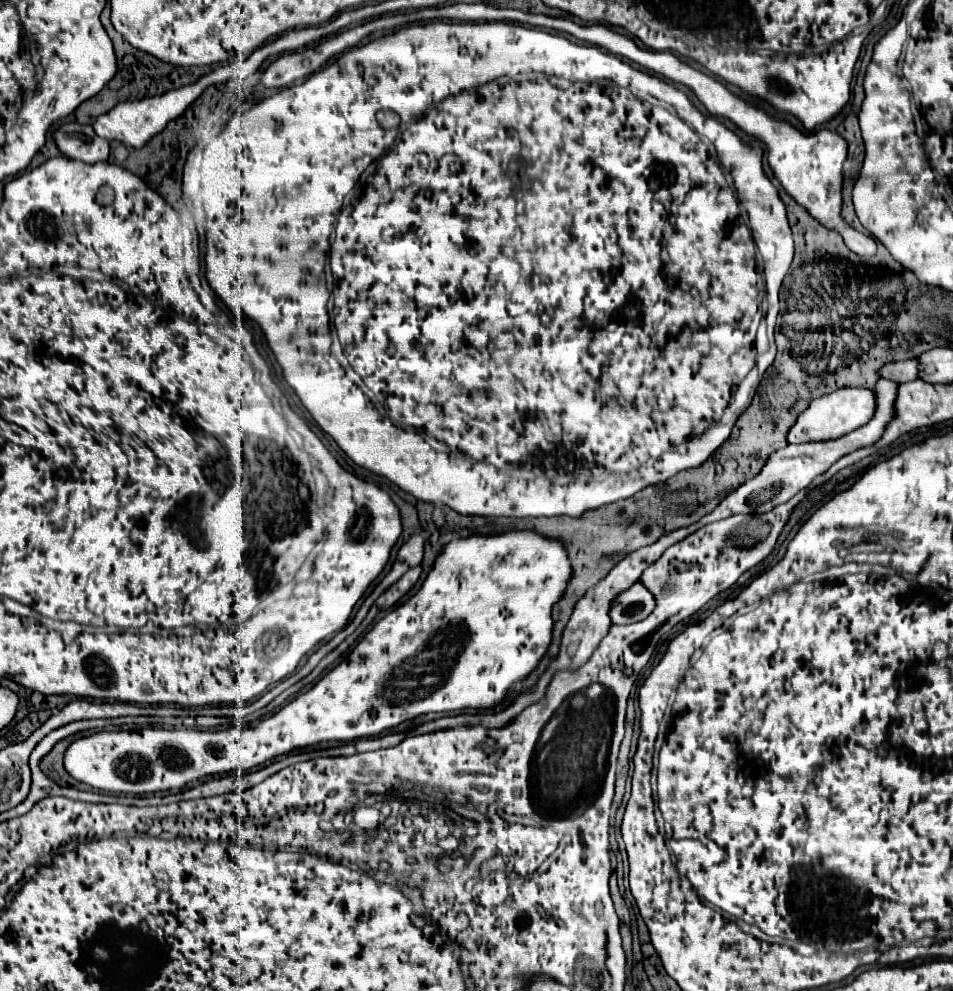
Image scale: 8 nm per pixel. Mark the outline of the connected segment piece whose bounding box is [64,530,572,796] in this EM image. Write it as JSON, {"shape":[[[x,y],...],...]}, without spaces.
{"shape":[[[532,530],[456,538],[440,550],[422,588],[414,596],[384,616],[354,646],[346,660],[274,716],[256,726],[234,726],[228,730],[166,730],[148,726],[140,730],[94,732],[68,746],[64,768],[72,778],[96,790],[144,796],[160,790],[176,790],[210,774],[250,770],[292,748],[378,736],[382,730],[422,714],[494,708],[506,700],[510,686],[528,678],[546,656],[554,630],[552,608],[564,596],[570,580],[570,556],[566,544],[558,538],[548,538]]]}

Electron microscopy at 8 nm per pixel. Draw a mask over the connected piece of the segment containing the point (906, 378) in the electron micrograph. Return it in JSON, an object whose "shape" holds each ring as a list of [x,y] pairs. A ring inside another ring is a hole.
{"shape":[[[916,358],[912,360],[904,360],[898,364],[884,364],[884,368],[880,368],[880,376],[888,378],[888,380],[896,380],[896,382],[912,382],[918,380],[918,372],[920,372],[920,362]]]}

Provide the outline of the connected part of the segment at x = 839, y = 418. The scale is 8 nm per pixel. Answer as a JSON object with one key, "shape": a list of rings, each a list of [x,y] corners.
{"shape":[[[840,388],[832,394],[824,394],[802,412],[802,416],[796,420],[792,430],[788,432],[788,442],[800,444],[800,442],[816,442],[816,440],[832,440],[840,438],[852,430],[862,428],[868,424],[876,410],[876,392],[870,388]]]}

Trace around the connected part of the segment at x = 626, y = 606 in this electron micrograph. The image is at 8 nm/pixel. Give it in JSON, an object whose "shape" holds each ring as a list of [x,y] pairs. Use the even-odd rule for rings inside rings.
{"shape":[[[636,582],[628,592],[620,594],[614,600],[614,606],[610,610],[610,618],[614,624],[640,622],[648,614],[652,614],[654,606],[656,606],[656,600],[650,594],[650,590],[642,582]]]}

